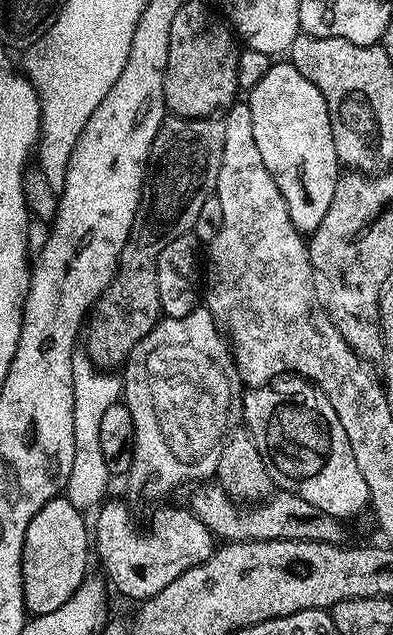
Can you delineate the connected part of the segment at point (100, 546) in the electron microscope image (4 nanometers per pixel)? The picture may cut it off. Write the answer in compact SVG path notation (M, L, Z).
M112 498L106 499L96 509L95 515L97 521L92 521L91 524L91 540L95 545L96 559L97 556L101 559L101 564L109 575L108 583L110 585L113 583L129 600L144 602L150 600L152 596L159 595L163 589L171 586L171 582L175 582L175 578L207 562L207 558L211 558L215 551L215 537L211 534L211 530L207 530L207 526L203 526L203 522L199 522L199 518L185 506L159 509L154 514L149 528L140 528L132 510Z

